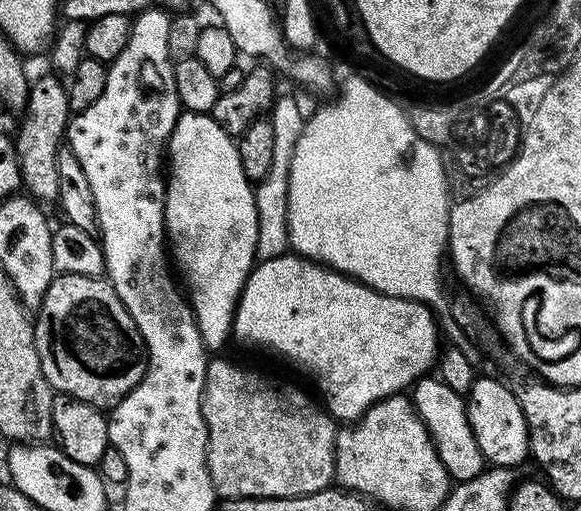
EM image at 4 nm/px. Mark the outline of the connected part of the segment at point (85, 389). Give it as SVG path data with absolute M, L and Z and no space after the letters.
M68 273L55 276L34 314L33 324L41 371L55 393L64 393L73 399L81 399L81 403L110 411L129 395L129 391L133 391L133 387L137 387L137 383L141 383L147 370L147 348L141 339L141 331L137 331L137 323L133 323L111 282L103 277Z

